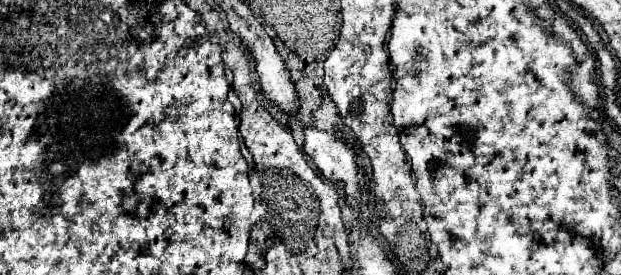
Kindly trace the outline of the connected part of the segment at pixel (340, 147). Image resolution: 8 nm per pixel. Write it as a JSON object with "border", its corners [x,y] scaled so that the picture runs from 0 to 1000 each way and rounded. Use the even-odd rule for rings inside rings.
{"border":[[[501,458],[488,465],[491,480],[491,560],[507,589],[517,633],[533,662],[549,662],[559,705],[559,742],[572,764],[578,756],[578,662],[575,604],[562,531],[539,502],[536,487]]]}

